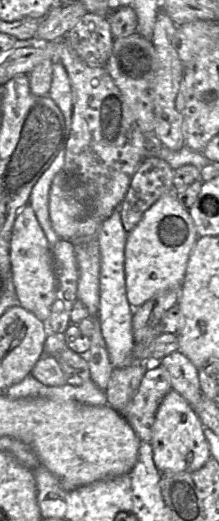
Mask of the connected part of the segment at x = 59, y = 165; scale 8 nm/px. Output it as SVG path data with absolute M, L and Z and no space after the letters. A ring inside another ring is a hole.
M66 142L61 147L53 162L33 186L29 198L29 204L33 208L37 220L51 246L59 241L60 238L53 230L49 217L49 192L55 176L60 172L63 172L65 153Z

